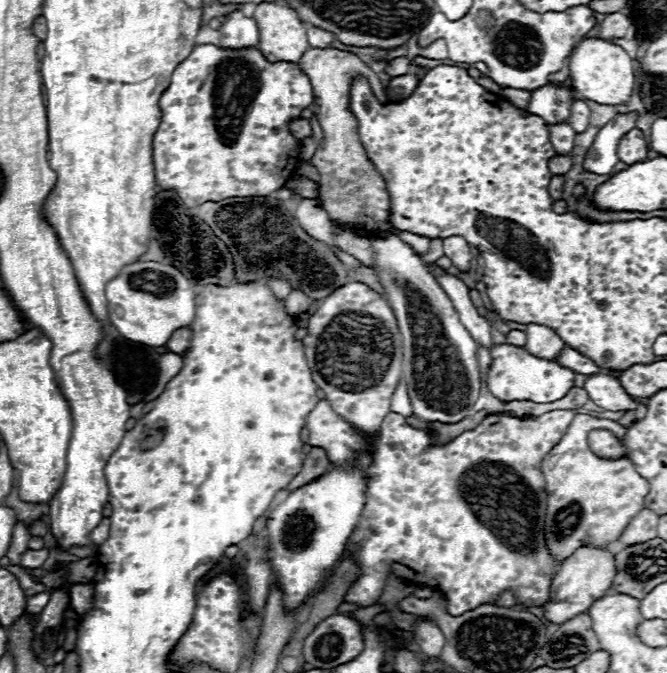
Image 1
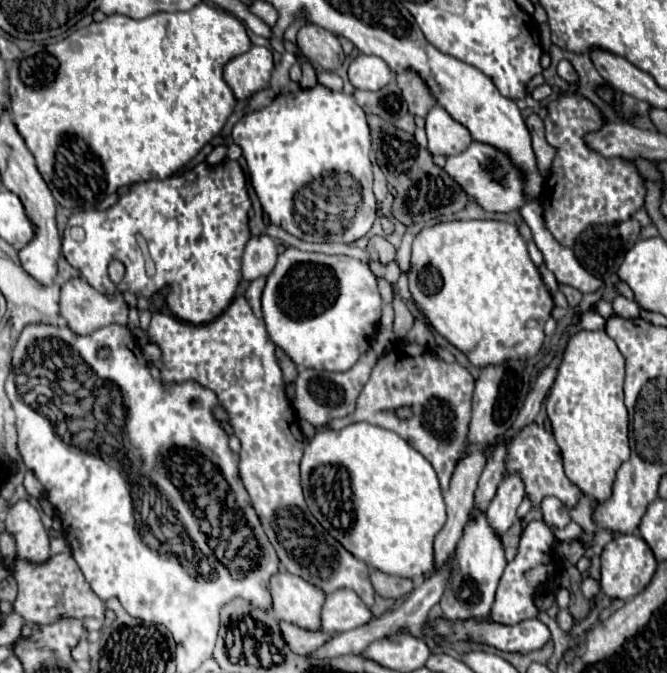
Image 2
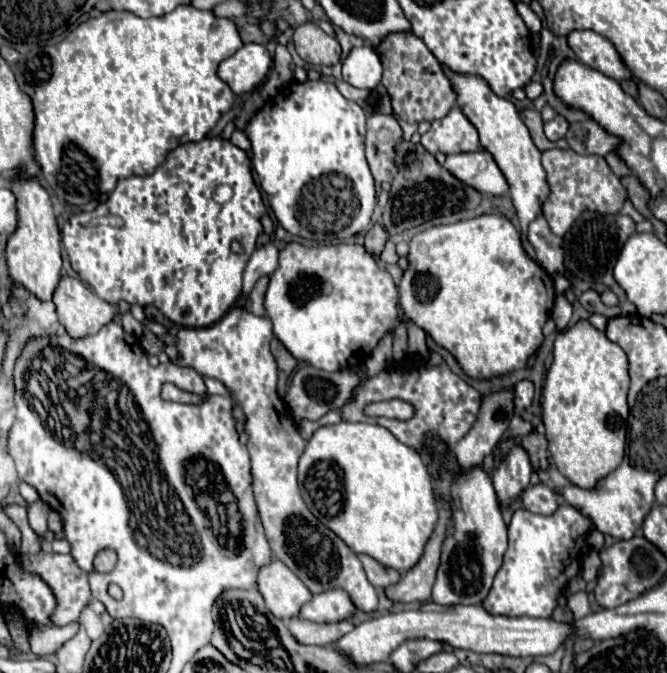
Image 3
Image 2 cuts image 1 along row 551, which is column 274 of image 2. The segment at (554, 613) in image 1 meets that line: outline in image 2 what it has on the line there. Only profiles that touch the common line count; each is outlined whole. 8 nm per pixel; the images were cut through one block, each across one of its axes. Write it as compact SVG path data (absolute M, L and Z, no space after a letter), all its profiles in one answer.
M280 570L270 580L270 592L274 600L274 612L280 620L306 628L310 632L320 632L320 614L326 594L314 584L294 576L286 570Z

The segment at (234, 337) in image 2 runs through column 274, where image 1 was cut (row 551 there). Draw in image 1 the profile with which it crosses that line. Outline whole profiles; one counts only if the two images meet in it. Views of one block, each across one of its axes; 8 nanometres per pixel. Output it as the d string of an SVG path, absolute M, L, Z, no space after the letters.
M552 410L530 418L490 414L474 430L460 434L446 446L432 446L428 432L412 428L404 416L390 412L382 422L380 436L374 440L366 508L344 552L346 556L354 550L362 568L362 576L348 590L346 602L358 606L376 604L386 586L386 566L396 566L396 576L438 588L452 616L474 610L484 602L494 602L504 590L514 592L520 606L544 606L550 598L556 560L544 536L546 490L542 490L542 460L560 441L574 416L571 410Z

